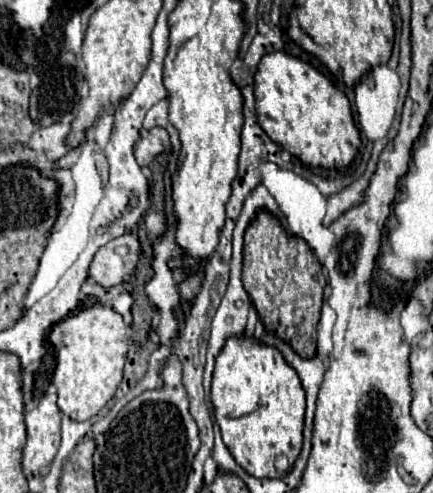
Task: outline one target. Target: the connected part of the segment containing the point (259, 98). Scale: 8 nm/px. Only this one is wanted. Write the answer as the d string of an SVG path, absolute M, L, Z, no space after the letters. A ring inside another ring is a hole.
M286 52L262 56L254 74L258 124L264 132L312 168L346 168L360 148L360 132L354 124L350 102L334 82L310 62Z

